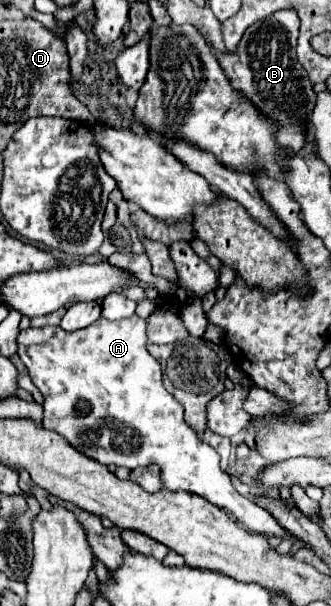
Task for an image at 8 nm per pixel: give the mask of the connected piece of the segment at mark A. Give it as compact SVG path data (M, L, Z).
M131 316L119 322L109 322L105 318L99 318L87 328L65 332L59 326L43 326L43 328L27 328L21 330L17 336L19 344L19 358L29 370L29 376L33 384L41 390L45 404L43 404L43 428L55 430L61 434L71 446L85 452L85 456L109 466L125 466L129 470L137 466L157 464L161 468L163 488L167 490L185 490L199 494L207 498L211 504L225 508L235 520L239 520L245 528L263 534L263 536L277 536L281 540L291 540L293 546L303 544L305 550L315 552L309 542L301 540L299 536L285 530L267 510L251 502L249 498L243 498L233 486L229 476L219 468L219 454L205 444L185 422L183 418L183 406L165 390L163 386L163 374L157 360L147 352L147 336L145 336L145 320L139 316Z

